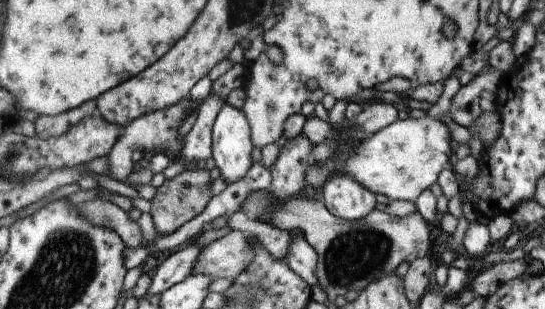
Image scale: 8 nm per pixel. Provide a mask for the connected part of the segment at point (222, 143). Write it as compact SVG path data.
M224 103L224 107L218 111L214 127L212 127L212 159L216 167L220 169L220 177L230 185L240 181L248 169L254 165L250 159L254 145L252 145L252 131L248 125L248 119L242 109L234 109Z

